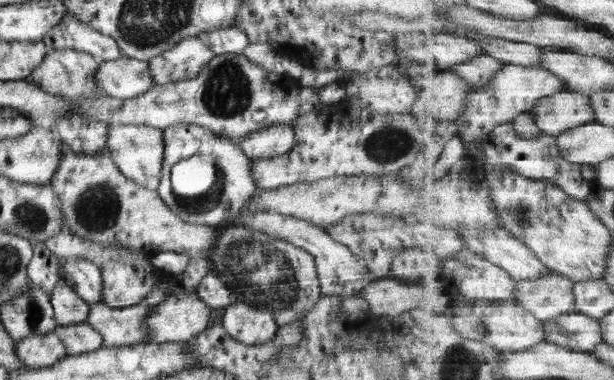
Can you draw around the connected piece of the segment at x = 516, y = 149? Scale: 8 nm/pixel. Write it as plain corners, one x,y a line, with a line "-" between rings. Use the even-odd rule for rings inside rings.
514,121
498,125
492,132
492,140
485,143
488,160
496,165
510,165
528,178
538,180
550,179
575,198
587,200
594,194
595,181
590,181
584,176
582,164
566,158
559,145
559,137
544,131
540,136
526,138
522,136

